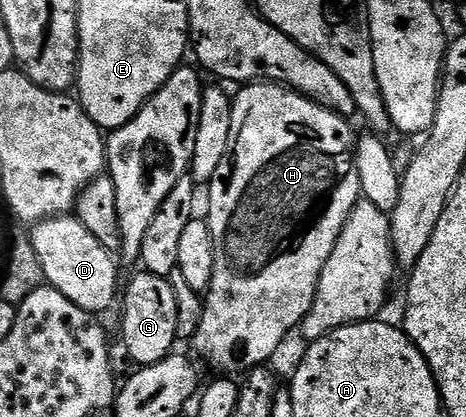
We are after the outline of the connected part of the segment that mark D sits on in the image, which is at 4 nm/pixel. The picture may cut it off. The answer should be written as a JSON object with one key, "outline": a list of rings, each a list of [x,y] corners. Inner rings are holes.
{"outline":[[[67,214],[55,216],[53,220],[39,220],[31,228],[34,229],[29,229],[28,235],[34,247],[34,258],[37,267],[42,267],[49,287],[60,290],[68,302],[76,302],[80,310],[91,314],[106,312],[113,304],[115,307],[120,296],[119,261],[115,253],[104,250],[104,246],[96,242],[88,226]]]}

